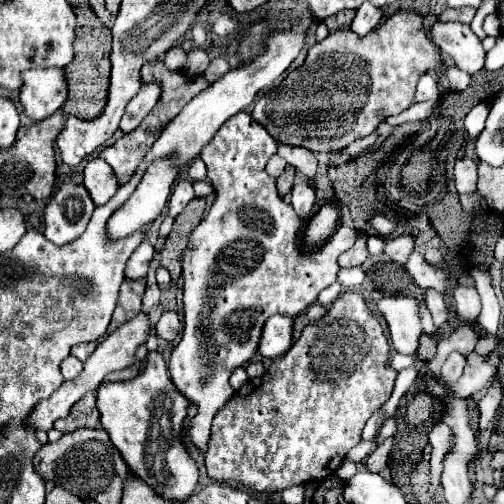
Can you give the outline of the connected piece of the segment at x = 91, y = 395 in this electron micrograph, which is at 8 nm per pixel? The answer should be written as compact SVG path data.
M87 392L69 412L67 418L57 420L53 426L59 432L73 432L77 428L95 428L99 424L99 410L95 406L95 392Z

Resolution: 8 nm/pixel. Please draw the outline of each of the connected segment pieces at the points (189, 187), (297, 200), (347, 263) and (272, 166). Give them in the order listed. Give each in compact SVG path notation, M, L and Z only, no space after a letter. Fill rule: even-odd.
M181 178L175 184L175 188L171 192L171 198L169 198L169 216L175 218L189 204L189 200L193 200L193 198L195 198L195 194L193 194L193 182L187 180L187 178Z
M308 183L295 184L291 190L291 206L301 219L307 219L316 202L316 191Z
M359 234L357 242L353 244L351 250L343 252L339 256L339 266L341 268L353 268L353 266L361 266L367 260L367 248L365 248L365 238L367 234Z
M273 156L269 162L267 162L267 168L265 168L265 172L269 174L269 176L273 176L273 178L277 178L283 170L285 170L285 166L287 166L287 162L281 158L281 156Z

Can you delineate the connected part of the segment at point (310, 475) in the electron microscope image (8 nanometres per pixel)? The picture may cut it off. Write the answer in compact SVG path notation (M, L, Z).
M345 290L331 306L331 310L317 322L305 326L305 330L301 332L301 338L293 344L293 348L283 354L281 358L275 358L269 366L269 370L261 376L259 382L255 380L249 380L245 386L243 386L243 392L239 394L239 390L231 396L231 400L217 412L217 416L213 418L213 424L211 424L211 438L209 438L209 450L205 454L205 466L207 466L207 474L209 478L213 478L215 482L223 482L223 480L237 480L241 482L243 486L251 488L251 490L257 490L257 492L281 492L289 486L295 486L295 484L307 484L311 482L313 478L317 480L323 480L327 478L329 474L333 474L345 454L359 444L361 440L361 430L365 426L365 422L371 418L371 414L375 410L379 410L391 396L393 392L393 384L395 384L395 378L397 378L397 372L389 366L389 354L391 354L391 346L389 346L389 340L387 336L383 334L383 328L379 324L379 320L375 318L375 314L371 312L365 296L361 290Z

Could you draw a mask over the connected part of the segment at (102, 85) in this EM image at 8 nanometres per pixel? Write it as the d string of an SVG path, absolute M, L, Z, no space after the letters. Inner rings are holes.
M75 40L75 58L65 68L65 72L67 72L69 96L67 96L67 102L63 104L63 110L67 114L73 114L75 118L81 118L81 120L97 118L107 104L109 76L111 76L109 52L77 52L77 40Z

